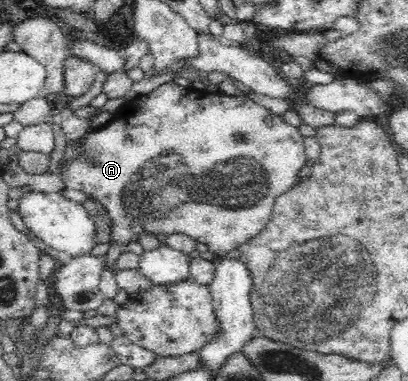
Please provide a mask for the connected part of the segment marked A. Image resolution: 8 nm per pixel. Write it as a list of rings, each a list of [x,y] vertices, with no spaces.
[[[174,80],[155,88],[149,94],[141,94],[127,101],[116,110],[113,118],[105,126],[96,131],[87,131],[79,138],[79,141],[81,141],[79,145],[83,143],[81,150],[79,150],[79,156],[73,162],[60,165],[56,169],[56,173],[63,179],[66,188],[81,190],[88,199],[96,200],[108,212],[112,220],[109,243],[117,242],[124,249],[124,246],[129,242],[138,242],[139,234],[143,234],[143,232],[155,234],[155,236],[179,233],[186,234],[198,243],[206,244],[208,250],[215,256],[223,257],[230,250],[235,250],[235,248],[259,234],[271,220],[275,198],[287,192],[298,182],[297,174],[308,160],[304,140],[305,136],[297,127],[289,125],[279,115],[255,103],[252,99],[249,99],[247,94],[229,96],[221,92],[210,93],[199,86],[191,86],[180,80]]]

